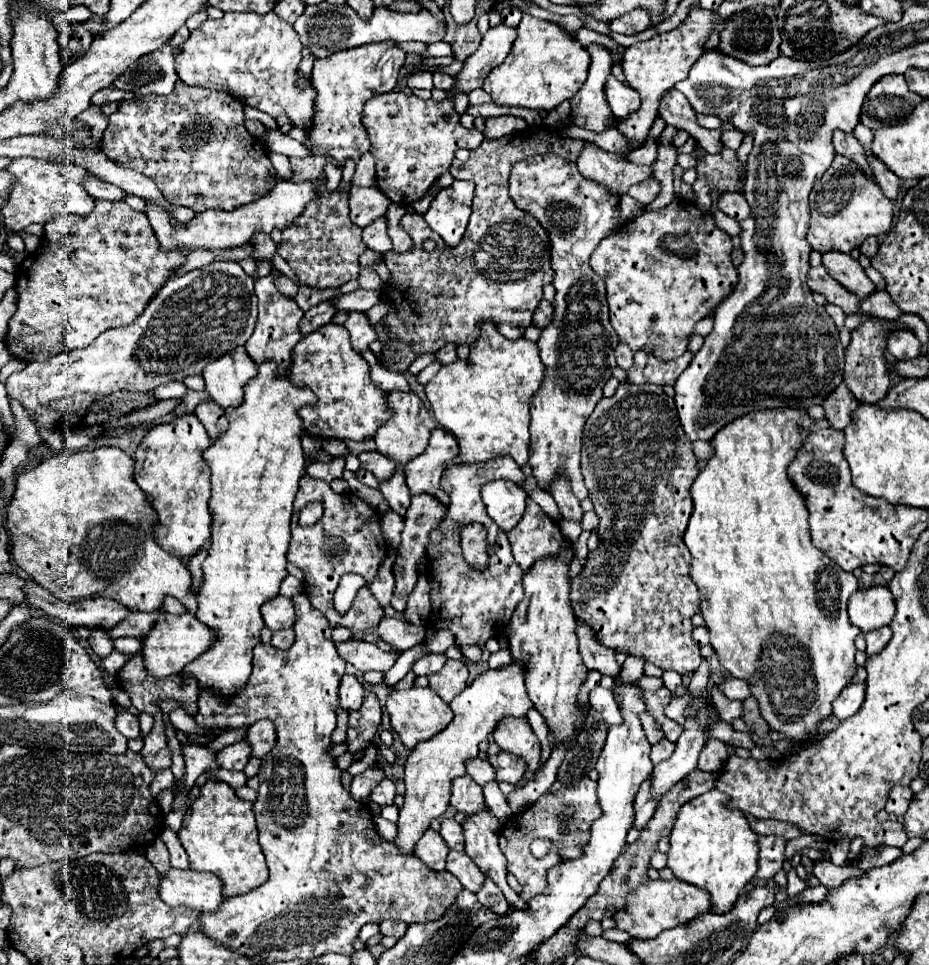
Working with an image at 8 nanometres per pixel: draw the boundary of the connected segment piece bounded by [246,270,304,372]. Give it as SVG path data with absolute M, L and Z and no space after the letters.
M272 270L268 276L258 278L256 280L256 296L258 296L258 320L256 320L256 328L250 336L250 340L246 342L246 350L252 356L252 360L256 364L260 364L262 360L274 360L280 366L280 372L284 372L284 368L288 368L290 362L290 354L292 348L300 342L302 334L300 334L300 320L304 316L304 312L300 310L300 306L296 304L296 300L288 300L286 296L280 296L278 288L276 288L276 276L280 276L280 272Z

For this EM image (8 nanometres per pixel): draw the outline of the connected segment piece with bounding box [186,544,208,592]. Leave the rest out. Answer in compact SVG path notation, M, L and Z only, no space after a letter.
M208 544L200 552L196 552L196 556L192 556L192 560L186 560L186 566L192 574L192 592L198 592L198 586L202 584L202 562L206 556L208 556Z

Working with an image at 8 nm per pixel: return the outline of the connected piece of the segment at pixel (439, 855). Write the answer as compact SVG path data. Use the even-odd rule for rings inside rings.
M434 830L424 832L424 836L416 842L414 854L432 870L444 870L446 868L446 856L450 852L450 848L446 846L446 842L442 840L442 836Z

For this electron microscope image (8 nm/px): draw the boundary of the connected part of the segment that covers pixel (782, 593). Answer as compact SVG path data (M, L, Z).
M776 408L768 412L750 412L744 418L740 416L740 420L732 420L732 424L726 424L720 432L716 432L716 436L710 440L714 448L714 456L708 460L706 468L698 474L698 478L694 480L690 488L694 510L692 510L690 524L684 534L684 542L692 554L690 574L692 574L692 580L696 580L696 586L700 588L700 598L702 598L700 612L706 620L706 628L710 630L710 644L716 650L720 664L728 672L732 672L732 676L742 678L748 684L752 684L750 686L752 696L758 698L762 716L770 724L770 728L796 740L814 736L818 722L824 716L832 714L834 698L850 682L850 676L854 670L854 654L856 654L854 640L860 632L860 628L856 628L848 620L848 614L846 614L848 598L858 590L858 580L852 572L844 572L842 568L836 568L836 564L832 564L832 560L828 560L824 552L814 548L812 538L810 538L810 526L808 526L808 506L804 506L804 496L800 496L798 488L792 486L790 476L788 476L788 464L792 464L792 458L796 458L796 452L804 446L804 438L808 436L812 424L814 424L814 418L810 418L806 410Z

